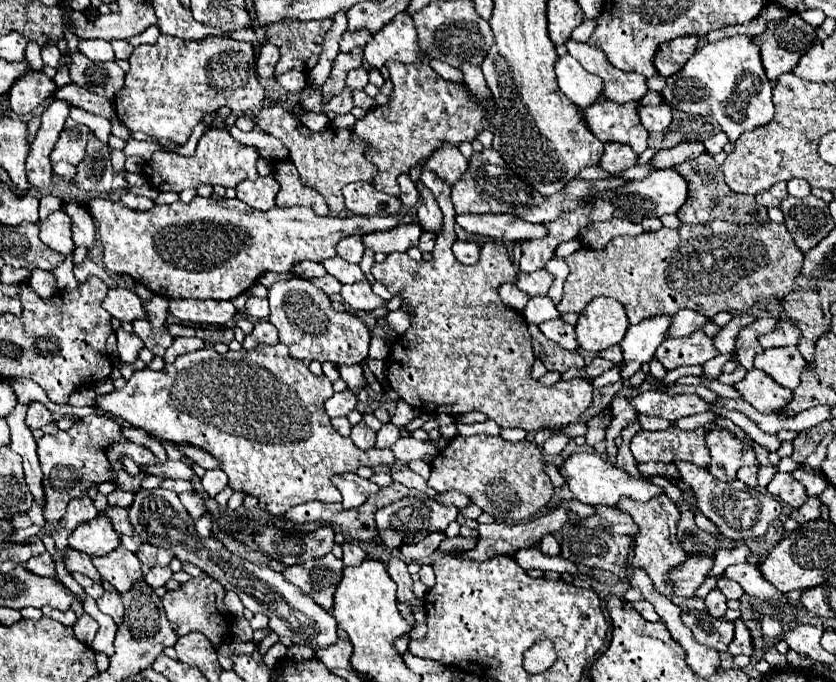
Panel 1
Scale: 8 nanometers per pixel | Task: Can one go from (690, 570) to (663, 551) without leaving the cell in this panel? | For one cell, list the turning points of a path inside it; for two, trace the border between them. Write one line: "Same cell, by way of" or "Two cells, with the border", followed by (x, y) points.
Two cells, with the border (671, 572), (679, 565), (682, 565), (682, 562), (685, 562), (687, 560), (687, 557)

